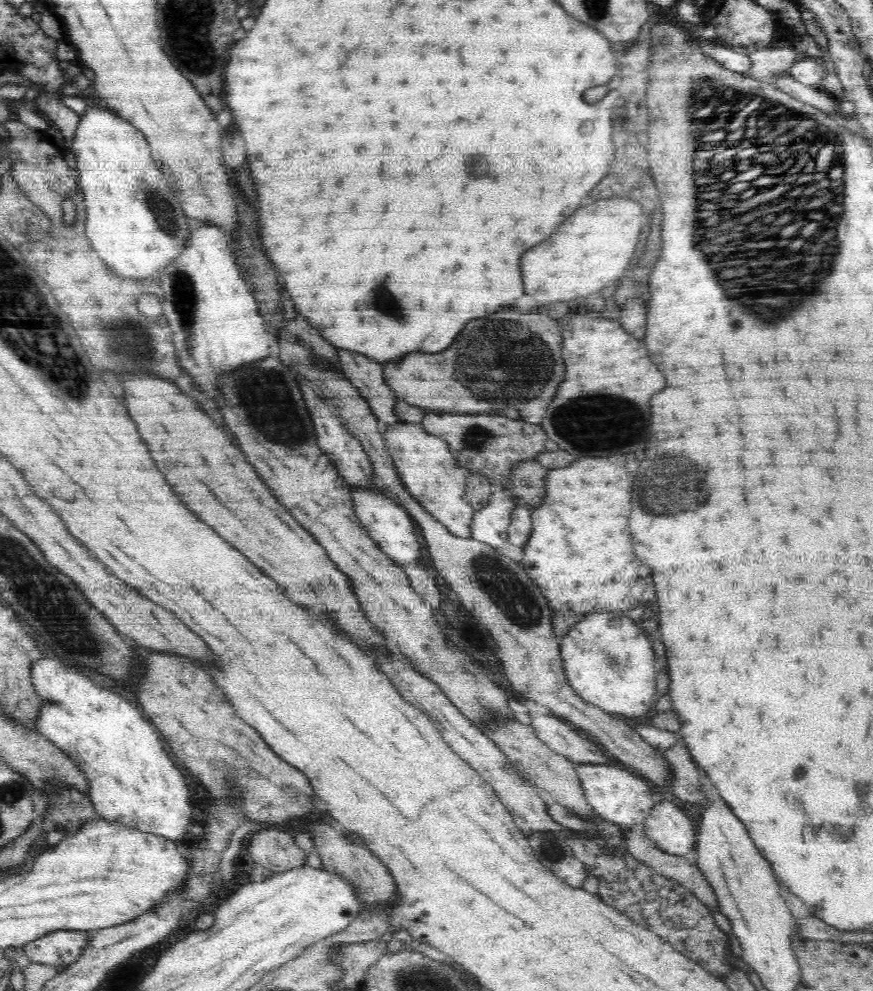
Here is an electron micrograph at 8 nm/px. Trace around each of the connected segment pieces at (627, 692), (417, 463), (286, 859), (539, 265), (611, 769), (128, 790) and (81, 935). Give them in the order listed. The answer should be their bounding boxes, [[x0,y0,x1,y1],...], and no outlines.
[[560,612,656,717],[382,423,476,538],[248,829,310,873],[520,194,645,308],[575,763,652,828],[31,658,192,841],[21,930,90,970]]

